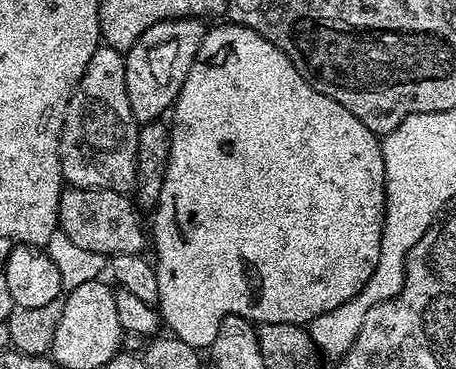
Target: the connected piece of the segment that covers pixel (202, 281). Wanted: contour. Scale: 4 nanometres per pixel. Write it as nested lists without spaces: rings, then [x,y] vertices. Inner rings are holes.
[[[225,21],[222,27],[213,27],[206,35],[204,32],[200,36],[197,45],[197,56],[187,73],[187,81],[183,81],[183,89],[179,89],[179,97],[173,102],[171,108],[172,115],[173,128],[168,128],[167,131],[169,136],[169,160],[165,166],[163,189],[159,193],[157,206],[151,212],[151,218],[153,218],[153,247],[157,250],[157,259],[155,258],[157,280],[159,281],[159,301],[157,302],[157,307],[159,308],[159,314],[164,326],[166,328],[169,326],[173,330],[170,332],[176,338],[183,340],[184,343],[192,347],[209,349],[215,341],[216,334],[219,333],[222,321],[229,316],[237,316],[243,320],[248,320],[253,325],[264,325],[267,323],[307,325],[315,317],[319,317],[323,313],[327,313],[331,309],[343,305],[343,301],[347,301],[361,292],[363,285],[367,285],[371,273],[375,273],[375,265],[379,261],[381,230],[385,224],[385,166],[383,165],[383,153],[381,152],[382,140],[371,129],[367,129],[367,125],[363,125],[363,121],[359,121],[359,117],[347,113],[347,109],[343,109],[343,105],[339,105],[339,101],[331,101],[331,97],[319,93],[297,72],[292,61],[279,48],[271,45],[271,41],[267,41],[259,33],[255,33],[255,29],[247,29],[243,25],[232,21]]]

